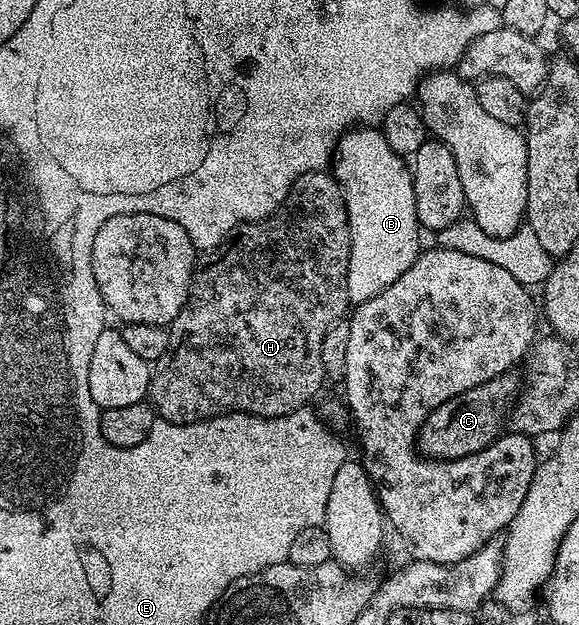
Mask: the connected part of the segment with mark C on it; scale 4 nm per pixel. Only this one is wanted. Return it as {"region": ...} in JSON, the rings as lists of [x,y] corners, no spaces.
{"region":[[[507,372],[492,380],[475,383],[467,387],[465,393],[442,402],[434,410],[429,411],[419,425],[419,432],[418,429],[416,432],[418,452],[434,461],[450,461],[478,454],[483,448],[490,446],[503,431],[508,403],[519,393],[520,378],[516,375],[517,373]]]}

